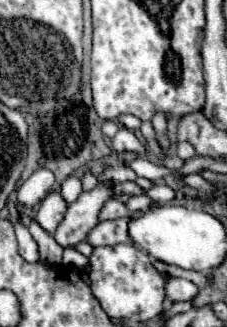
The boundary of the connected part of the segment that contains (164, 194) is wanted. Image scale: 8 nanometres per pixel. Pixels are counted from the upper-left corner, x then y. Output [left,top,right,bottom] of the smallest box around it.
[145,186,175,202]

